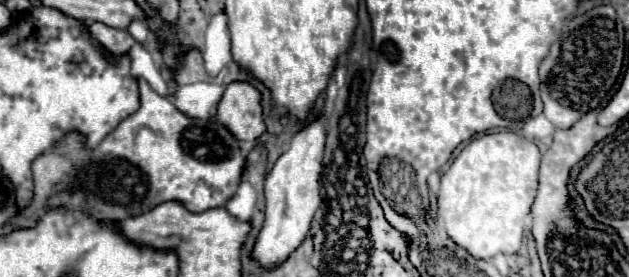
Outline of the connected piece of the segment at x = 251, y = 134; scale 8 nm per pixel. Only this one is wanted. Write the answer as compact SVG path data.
M232 82L226 86L226 92L218 104L216 120L238 140L254 142L266 132L260 98L260 92L252 84Z

